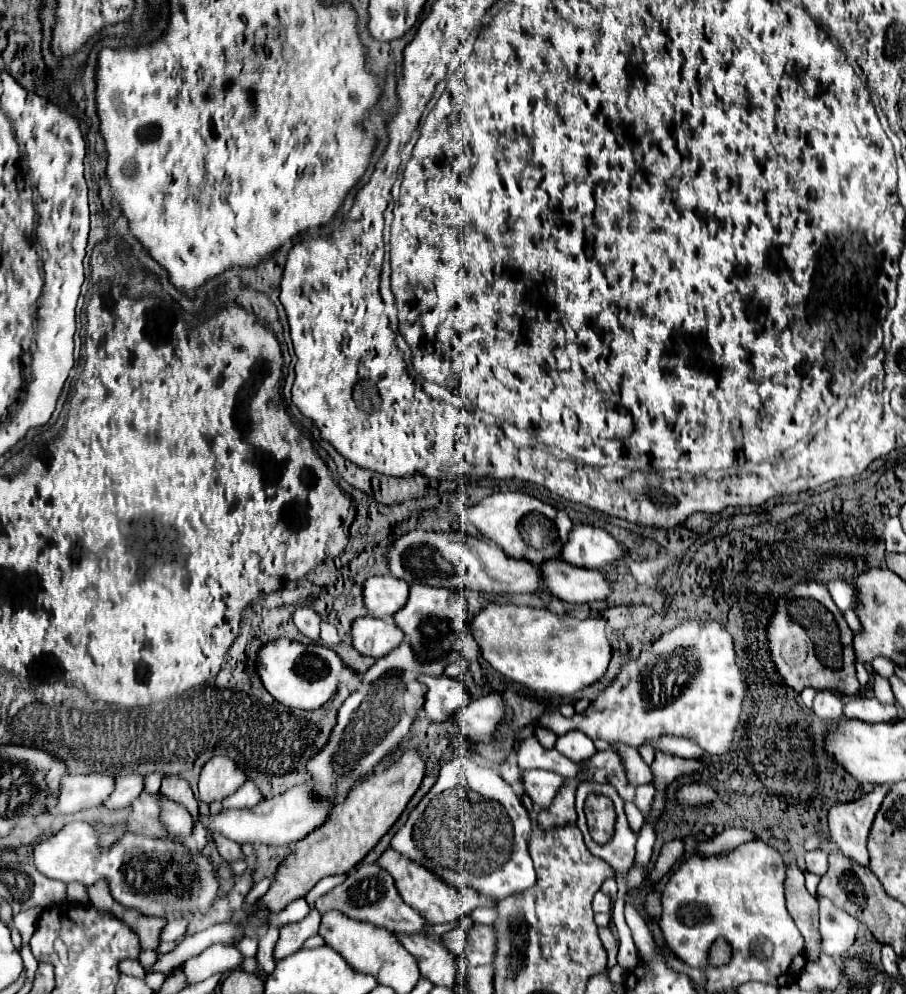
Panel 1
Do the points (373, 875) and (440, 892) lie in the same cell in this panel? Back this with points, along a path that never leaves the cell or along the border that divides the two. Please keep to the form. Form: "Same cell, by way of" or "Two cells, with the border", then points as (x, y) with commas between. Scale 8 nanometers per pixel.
Two cells, with the border (375, 864), (383, 867), (383, 870), (386, 870), (393, 877), (401, 898), (409, 906), (417, 909), (417, 912), (428, 924)

